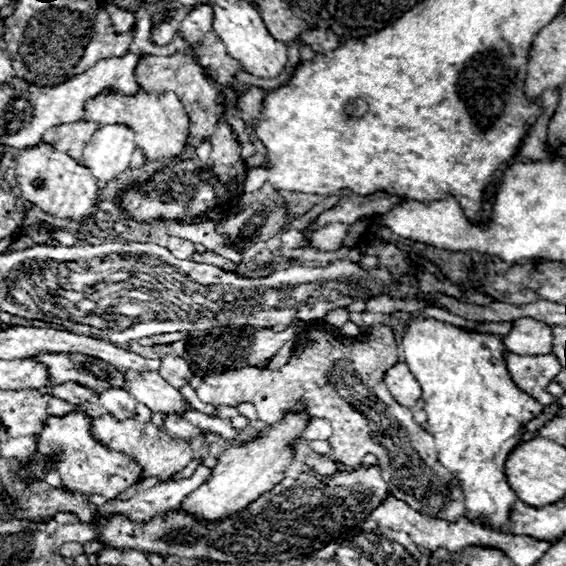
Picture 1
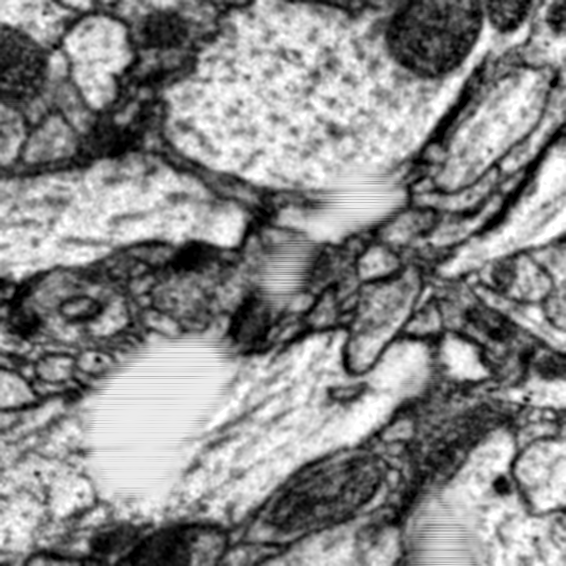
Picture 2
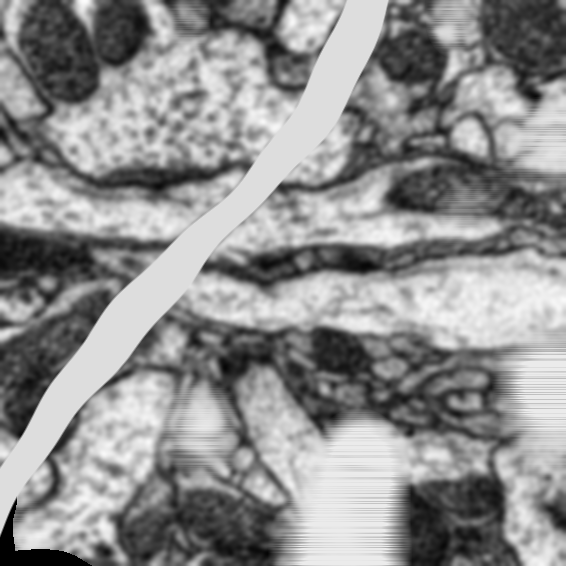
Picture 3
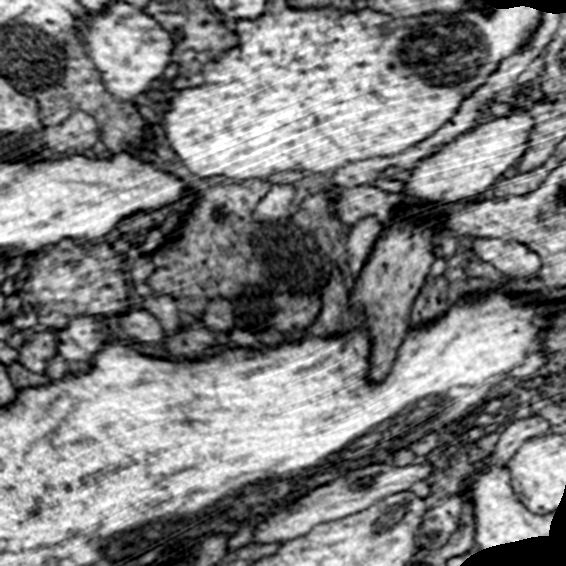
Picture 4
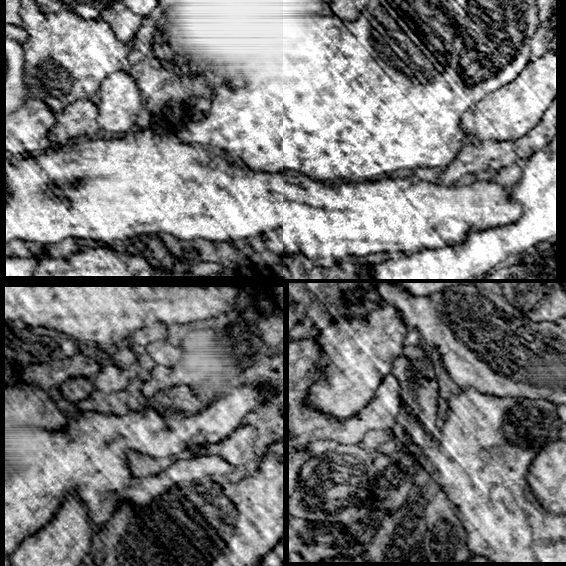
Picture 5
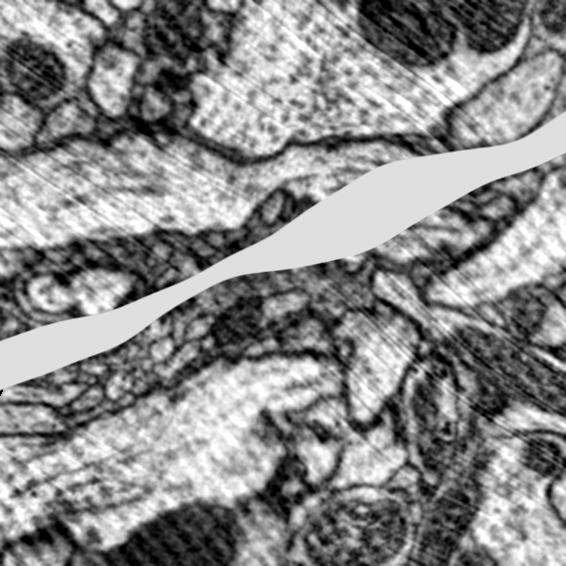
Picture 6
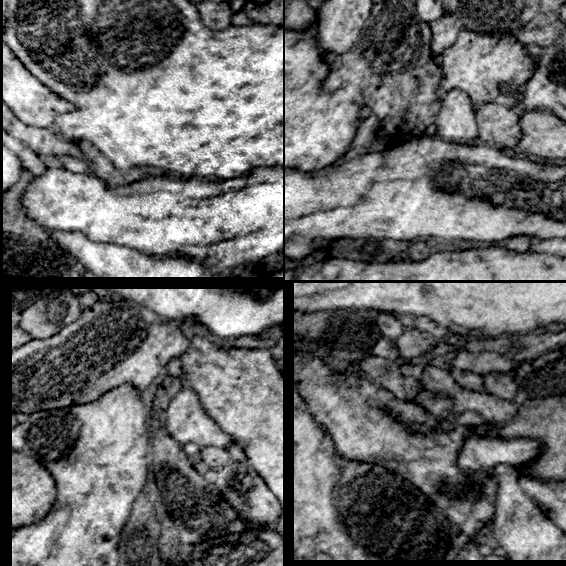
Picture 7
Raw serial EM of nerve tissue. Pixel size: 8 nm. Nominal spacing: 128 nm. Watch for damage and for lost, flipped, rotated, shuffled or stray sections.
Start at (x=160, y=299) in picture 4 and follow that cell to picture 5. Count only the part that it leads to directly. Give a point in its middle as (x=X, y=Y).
(x=156, y=333)

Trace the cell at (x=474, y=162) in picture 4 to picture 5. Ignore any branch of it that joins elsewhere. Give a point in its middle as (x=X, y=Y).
(x=505, y=116)

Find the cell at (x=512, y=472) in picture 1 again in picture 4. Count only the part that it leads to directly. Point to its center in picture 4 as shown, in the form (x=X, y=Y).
(x=549, y=474)

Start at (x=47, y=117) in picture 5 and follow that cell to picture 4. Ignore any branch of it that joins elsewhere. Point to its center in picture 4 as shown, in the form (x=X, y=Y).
(x=2, y=109)

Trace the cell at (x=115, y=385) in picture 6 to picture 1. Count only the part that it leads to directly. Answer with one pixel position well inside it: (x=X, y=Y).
(x=121, y=403)

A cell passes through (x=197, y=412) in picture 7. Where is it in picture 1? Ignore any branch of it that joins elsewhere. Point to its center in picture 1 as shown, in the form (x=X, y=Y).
(x=404, y=386)

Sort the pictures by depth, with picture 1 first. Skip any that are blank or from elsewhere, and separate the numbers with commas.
1, 3, 7, 5, 6, 2, 4

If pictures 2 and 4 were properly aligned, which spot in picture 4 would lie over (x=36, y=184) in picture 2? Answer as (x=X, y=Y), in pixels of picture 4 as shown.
(x=59, y=159)

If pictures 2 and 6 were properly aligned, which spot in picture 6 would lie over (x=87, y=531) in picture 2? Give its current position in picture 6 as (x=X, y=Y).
(x=70, y=533)

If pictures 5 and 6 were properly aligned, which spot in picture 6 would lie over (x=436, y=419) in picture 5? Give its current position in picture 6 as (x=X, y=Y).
(x=451, y=448)

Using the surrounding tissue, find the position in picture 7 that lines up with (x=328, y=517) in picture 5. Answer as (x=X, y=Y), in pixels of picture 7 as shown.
(x=249, y=529)

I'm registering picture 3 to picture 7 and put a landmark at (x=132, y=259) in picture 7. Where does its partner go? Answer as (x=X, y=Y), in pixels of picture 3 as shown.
(x=116, y=249)

